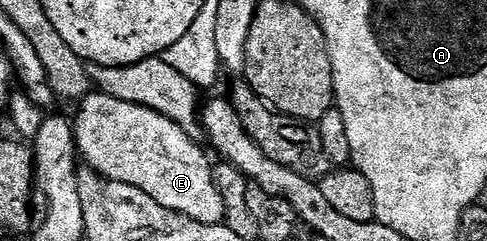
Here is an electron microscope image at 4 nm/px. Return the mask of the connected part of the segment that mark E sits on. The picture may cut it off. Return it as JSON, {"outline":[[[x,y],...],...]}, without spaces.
{"outline":[[[91,90],[77,108],[78,120],[73,121],[74,137],[78,140],[78,155],[84,161],[85,167],[96,169],[101,176],[109,180],[136,186],[136,190],[144,190],[144,194],[160,202],[160,206],[196,222],[220,224],[227,219],[226,200],[214,181],[214,168],[206,157],[207,149],[202,149],[190,137],[191,133],[187,129],[156,110],[148,110],[132,102],[120,102],[120,98],[112,98],[107,92],[97,90]]]}

